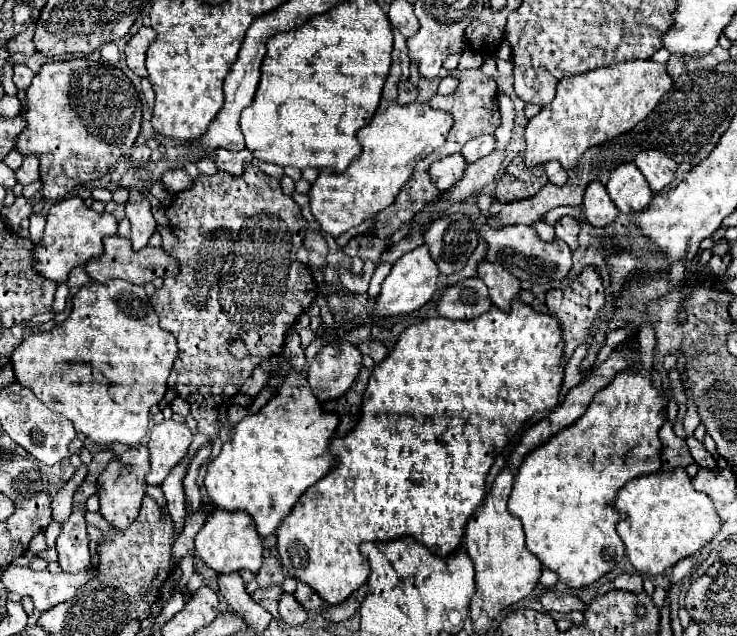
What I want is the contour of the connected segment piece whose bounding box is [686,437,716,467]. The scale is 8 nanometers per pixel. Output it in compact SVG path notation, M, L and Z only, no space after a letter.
M688 437L686 443L688 443L694 463L698 463L698 467L716 467L716 459L704 449L704 445L696 437Z

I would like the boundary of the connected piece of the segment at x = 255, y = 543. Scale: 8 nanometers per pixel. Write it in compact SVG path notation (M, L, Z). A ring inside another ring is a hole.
M214 509L206 521L206 525L196 535L196 555L214 571L218 573L232 573L248 569L258 573L262 565L262 541L254 529L254 521L248 513L234 511L222 513L222 509Z

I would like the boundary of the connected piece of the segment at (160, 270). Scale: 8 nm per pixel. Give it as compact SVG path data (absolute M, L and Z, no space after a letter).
M112 235L112 237L106 237L106 241L104 241L104 255L88 261L84 265L84 271L90 279L94 279L98 283L106 283L108 279L118 277L118 279L124 279L134 285L146 285L146 283L152 283L156 277L178 275L178 263L164 249L156 249L156 247L148 245L142 251L132 251L128 239L124 239L120 235Z

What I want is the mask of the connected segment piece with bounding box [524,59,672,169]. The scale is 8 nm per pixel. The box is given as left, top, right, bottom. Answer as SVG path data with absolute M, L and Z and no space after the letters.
M640 59L592 69L588 73L562 79L556 87L556 97L552 99L552 103L542 107L542 111L528 121L524 133L526 167L556 159L564 169L572 169L574 165L578 165L582 153L588 147L618 137L620 133L626 133L638 121L642 121L670 87L672 79L666 71L666 65Z

